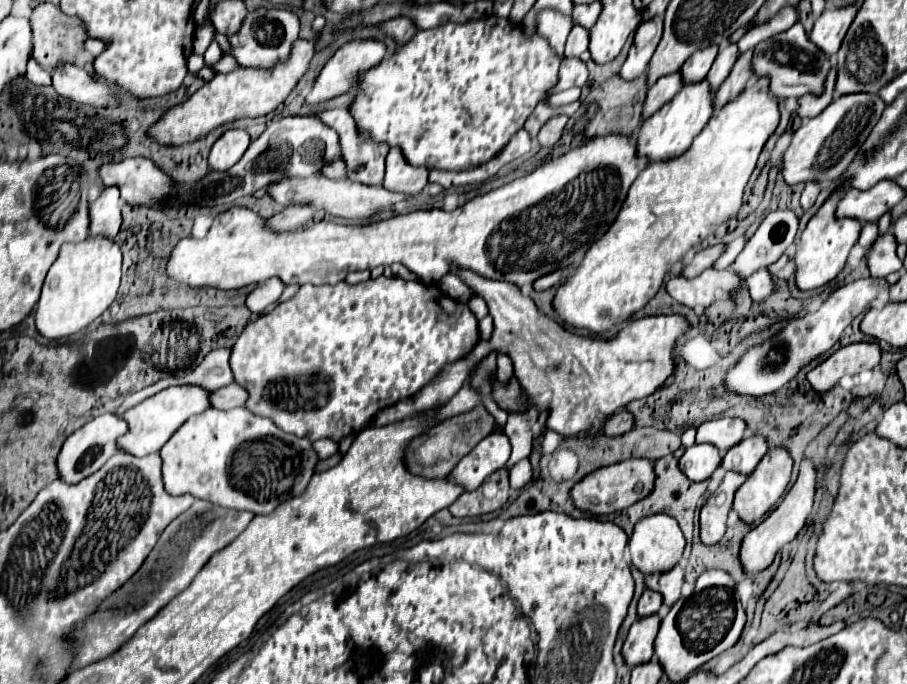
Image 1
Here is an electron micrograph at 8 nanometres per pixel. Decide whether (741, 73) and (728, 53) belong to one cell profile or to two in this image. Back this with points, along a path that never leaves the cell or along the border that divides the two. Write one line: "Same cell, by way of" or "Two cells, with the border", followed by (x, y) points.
Two cells, with the border (714, 94), (730, 75), (739, 54)

